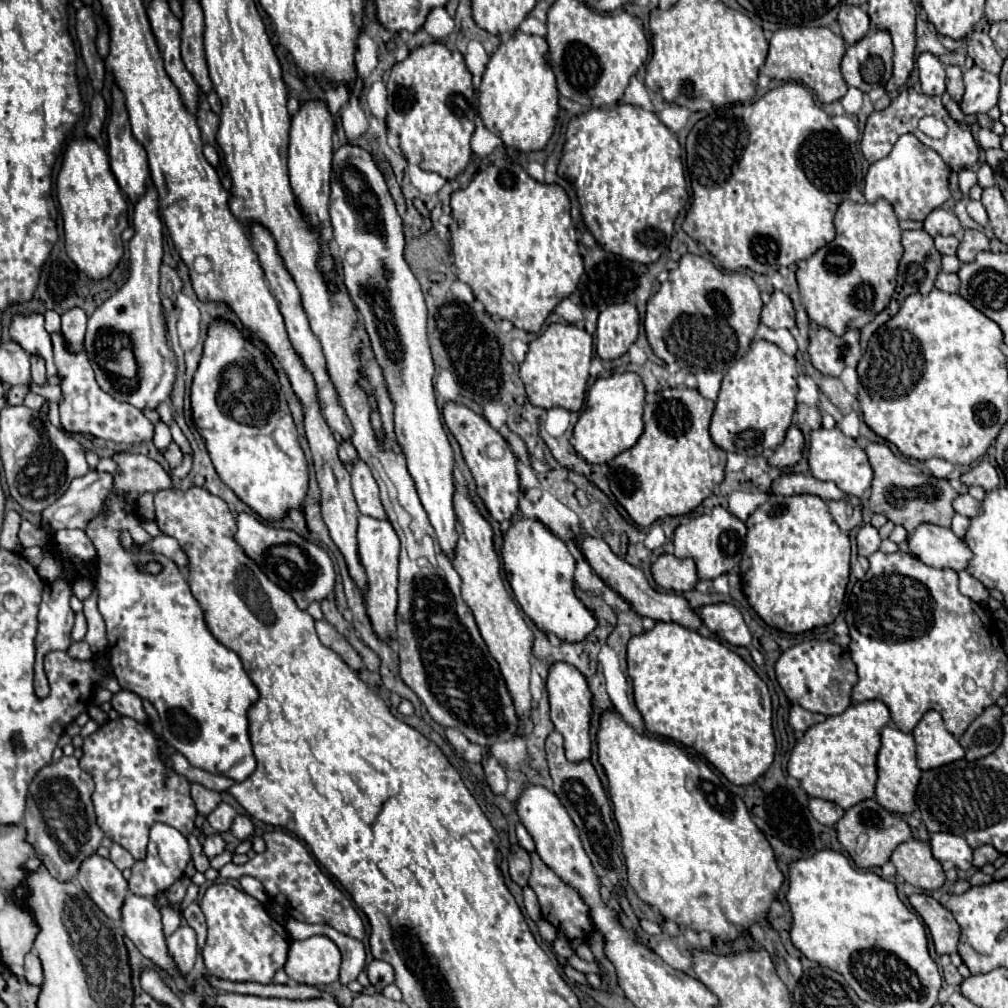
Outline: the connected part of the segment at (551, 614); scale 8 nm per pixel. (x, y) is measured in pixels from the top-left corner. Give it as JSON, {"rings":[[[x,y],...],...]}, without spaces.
{"rings":[[[519,517],[511,525],[503,541],[503,567],[523,613],[541,631],[553,633],[567,643],[579,643],[595,631],[595,611],[585,607],[583,601],[575,595],[575,559],[569,553],[567,545],[543,523]]]}

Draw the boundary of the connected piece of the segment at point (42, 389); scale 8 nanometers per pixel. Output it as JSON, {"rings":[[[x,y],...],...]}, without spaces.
{"rings":[[[32,382],[30,384],[30,391],[35,394],[41,395],[42,397],[46,398],[46,400],[48,401],[54,401],[58,404],[63,399],[59,385],[47,384],[44,386],[38,386]]]}

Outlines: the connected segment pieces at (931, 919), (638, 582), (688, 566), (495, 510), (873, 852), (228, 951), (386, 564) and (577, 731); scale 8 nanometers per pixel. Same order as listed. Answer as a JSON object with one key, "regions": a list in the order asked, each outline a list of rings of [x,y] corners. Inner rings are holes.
{"regions":[[[[925,893],[909,895],[909,903],[923,917],[925,925],[929,927],[935,951],[939,955],[955,953],[961,929],[955,923],[953,913],[949,909],[945,909],[937,899],[933,899],[933,897],[925,895]]],[[[581,537],[579,549],[583,551],[583,555],[585,555],[585,559],[589,561],[589,565],[593,567],[593,571],[595,571],[615,593],[619,593],[623,599],[627,599],[627,601],[631,603],[631,607],[633,607],[635,613],[647,615],[647,617],[651,617],[651,619],[655,619],[655,621],[665,621],[665,623],[667,623],[667,621],[675,621],[675,623],[679,623],[679,625],[683,625],[683,627],[687,627],[687,629],[699,629],[699,627],[701,627],[699,615],[697,615],[693,609],[689,609],[687,601],[685,601],[681,595],[655,591],[655,589],[649,585],[649,581],[647,581],[647,577],[643,575],[643,571],[641,571],[641,569],[635,569],[635,567],[629,565],[625,559],[617,557],[617,555],[611,551],[611,547],[609,547],[603,539]]],[[[659,555],[651,567],[653,579],[659,587],[675,593],[685,593],[695,589],[699,577],[695,563],[691,559],[677,559],[675,555]]],[[[453,401],[447,403],[443,409],[443,419],[449,431],[453,433],[453,437],[457,439],[457,443],[461,445],[463,457],[477,483],[477,493],[483,499],[487,511],[499,523],[511,521],[513,515],[517,513],[517,503],[523,495],[523,489],[521,489],[521,479],[517,473],[517,457],[511,451],[509,443],[481,415],[473,413],[465,405],[459,405]]],[[[867,799],[845,811],[845,815],[837,823],[837,839],[839,839],[841,847],[851,855],[853,863],[859,869],[871,869],[871,867],[881,867],[883,863],[887,863],[893,849],[897,845],[901,845],[903,841],[911,839],[911,829],[901,817],[883,809],[875,799]],[[861,833],[867,833],[867,843],[865,843],[863,851],[855,851],[857,835],[861,835]]],[[[213,883],[199,899],[199,907],[209,929],[203,959],[211,975],[229,981],[271,983],[273,975],[285,967],[291,937],[255,897],[229,883]]],[[[369,515],[359,517],[359,529],[357,529],[357,541],[359,541],[359,555],[361,563],[367,571],[369,589],[365,595],[365,607],[367,615],[373,623],[375,633],[381,639],[387,639],[389,635],[395,637],[395,609],[397,609],[397,559],[399,559],[399,537],[389,521],[381,521]]],[[[555,663],[547,677],[549,705],[551,705],[551,721],[555,729],[565,739],[567,759],[573,763],[581,763],[591,759],[591,689],[587,679],[569,663]]]]}

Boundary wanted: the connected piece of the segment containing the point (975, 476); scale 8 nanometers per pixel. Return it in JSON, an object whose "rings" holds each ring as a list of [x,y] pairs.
{"rings":[[[983,459],[979,465],[975,465],[965,475],[961,475],[961,481],[965,485],[981,485],[985,491],[993,491],[999,487],[997,469],[987,459]]]}

